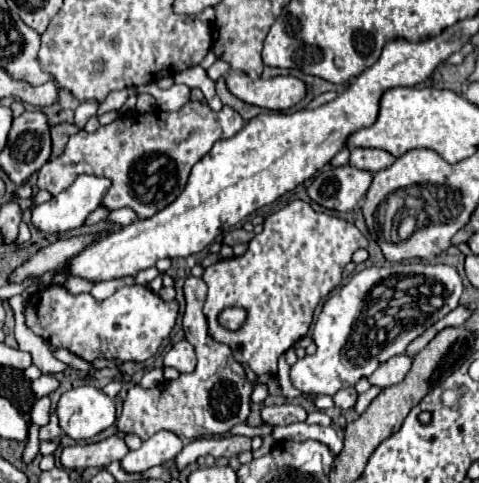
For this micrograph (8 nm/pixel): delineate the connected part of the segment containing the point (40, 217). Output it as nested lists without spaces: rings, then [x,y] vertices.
[[[81,174],[71,188],[67,188],[65,192],[53,196],[49,202],[39,204],[33,208],[33,216],[31,222],[47,234],[57,234],[57,232],[65,232],[65,230],[73,230],[73,228],[81,228],[87,220],[87,216],[101,206],[101,198],[107,194],[111,182],[105,176],[95,176],[95,174]]]

